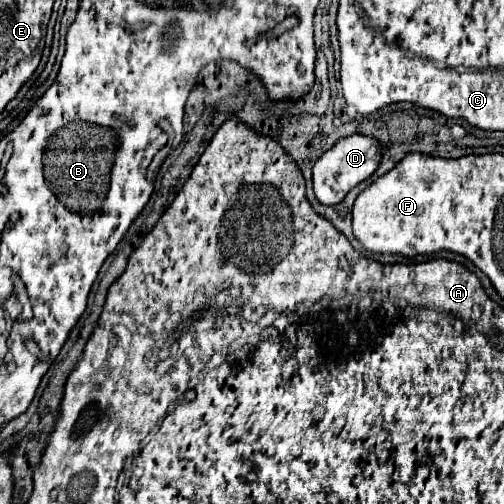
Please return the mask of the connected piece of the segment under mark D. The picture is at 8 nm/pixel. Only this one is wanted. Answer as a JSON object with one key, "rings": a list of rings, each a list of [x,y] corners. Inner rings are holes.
{"rings":[[[350,135],[340,139],[320,159],[316,159],[312,167],[316,199],[324,205],[340,203],[350,189],[354,189],[358,183],[368,179],[380,167],[380,161],[382,161],[382,145],[378,139],[366,135]]]}

